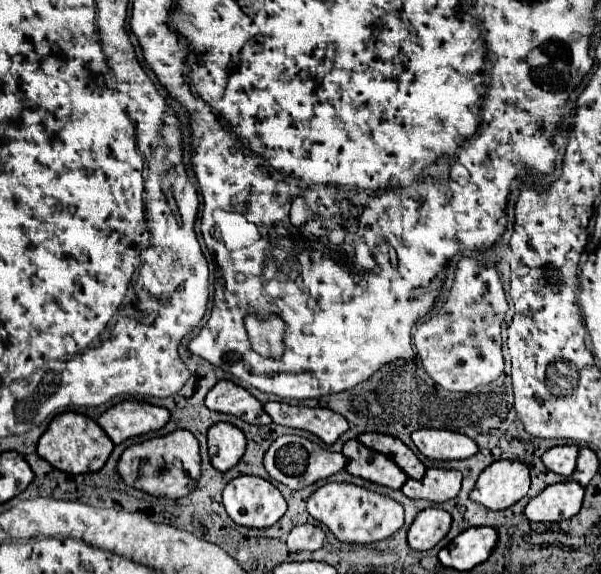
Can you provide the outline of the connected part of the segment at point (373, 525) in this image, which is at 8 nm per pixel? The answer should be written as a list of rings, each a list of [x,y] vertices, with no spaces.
[[[325,483],[307,499],[307,511],[319,523],[327,525],[329,531],[345,543],[373,543],[391,537],[403,527],[403,505],[395,499],[383,497],[365,487],[353,483]]]

